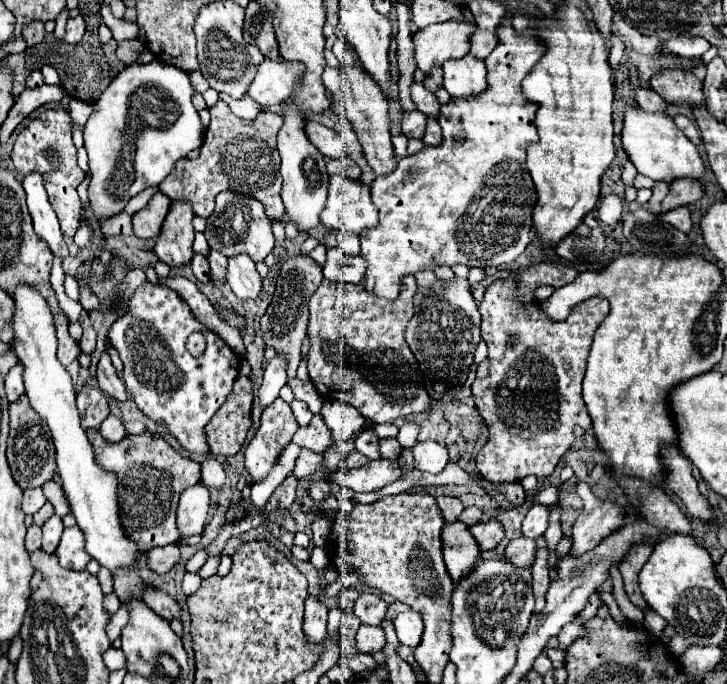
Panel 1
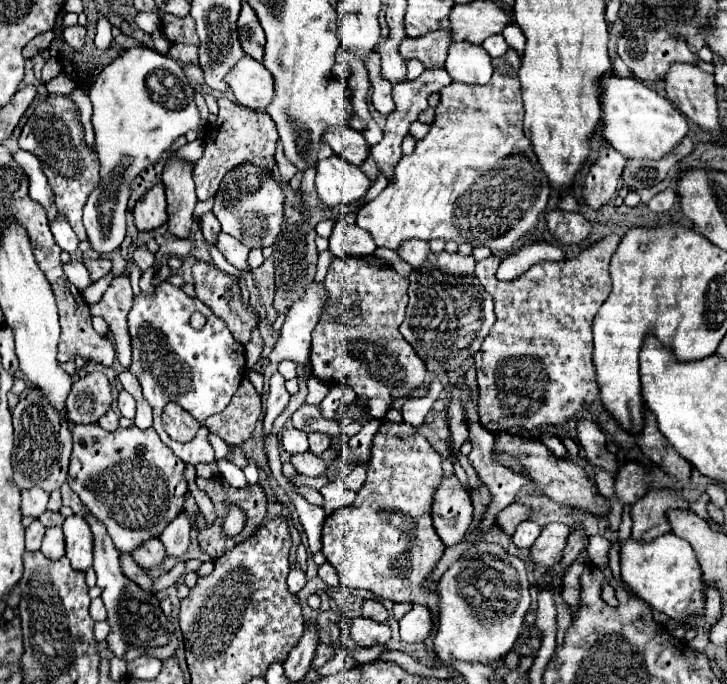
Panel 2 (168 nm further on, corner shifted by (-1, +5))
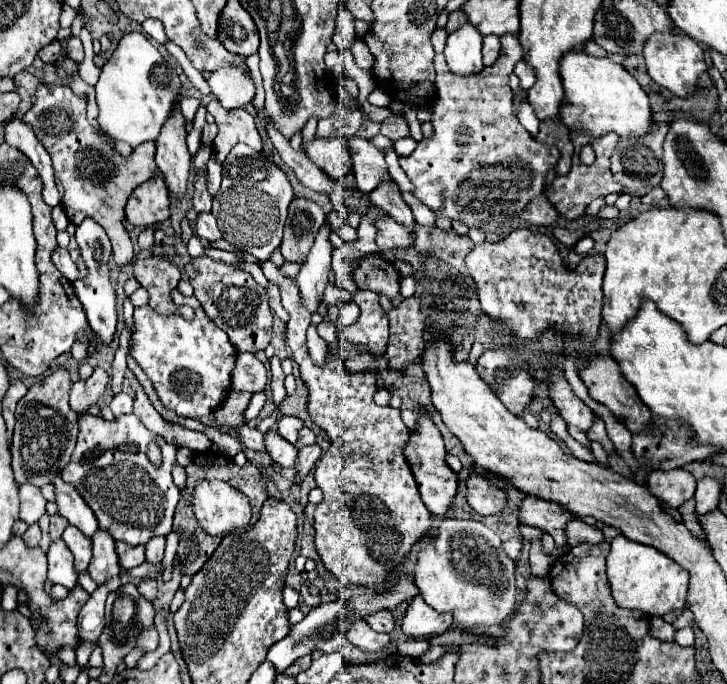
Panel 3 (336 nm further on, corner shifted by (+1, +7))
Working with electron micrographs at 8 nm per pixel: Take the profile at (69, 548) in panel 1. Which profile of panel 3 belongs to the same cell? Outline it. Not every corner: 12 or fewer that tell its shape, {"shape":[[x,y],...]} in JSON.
{"shape":[[68,526],[62,540],[74,554],[74,568],[86,570],[92,542],[76,526]]}

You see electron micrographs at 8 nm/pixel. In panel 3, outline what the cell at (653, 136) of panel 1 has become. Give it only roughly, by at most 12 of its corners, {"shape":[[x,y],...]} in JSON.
{"shape":[[562,56],[568,130],[652,132],[648,94],[624,66]]}

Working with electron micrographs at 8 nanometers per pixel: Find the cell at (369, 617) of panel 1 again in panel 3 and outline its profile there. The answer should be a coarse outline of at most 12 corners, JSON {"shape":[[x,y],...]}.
{"shape":[[378,610],[366,618],[376,632],[392,632],[390,610]]}

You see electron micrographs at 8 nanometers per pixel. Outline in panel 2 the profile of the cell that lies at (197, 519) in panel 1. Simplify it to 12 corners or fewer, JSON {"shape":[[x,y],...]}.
{"shape":[[182,512],[158,540],[168,556],[182,556],[190,544],[192,518]]}

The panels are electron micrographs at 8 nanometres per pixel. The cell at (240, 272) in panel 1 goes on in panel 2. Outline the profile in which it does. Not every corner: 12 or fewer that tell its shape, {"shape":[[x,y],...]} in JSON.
{"shape":[[218,232],[216,248],[238,270],[248,270],[248,248]]}

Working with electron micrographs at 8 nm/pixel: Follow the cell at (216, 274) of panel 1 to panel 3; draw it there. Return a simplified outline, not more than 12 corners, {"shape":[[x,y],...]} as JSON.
{"shape":[[206,174],[196,180],[194,210],[210,212],[212,198],[206,192]]}

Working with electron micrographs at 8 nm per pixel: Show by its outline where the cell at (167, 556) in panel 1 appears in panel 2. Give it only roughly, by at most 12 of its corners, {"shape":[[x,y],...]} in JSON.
{"shape":[[160,540],[144,542],[132,558],[140,568],[160,566],[166,560]]}

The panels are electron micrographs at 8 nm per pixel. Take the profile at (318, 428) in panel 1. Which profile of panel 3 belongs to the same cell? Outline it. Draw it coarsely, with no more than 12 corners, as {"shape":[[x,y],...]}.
{"shape":[[318,444],[298,452],[296,472],[304,478],[320,458]]}

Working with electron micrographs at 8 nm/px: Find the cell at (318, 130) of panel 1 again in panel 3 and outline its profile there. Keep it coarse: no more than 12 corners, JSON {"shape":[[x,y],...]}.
{"shape":[[358,136],[348,146],[356,184],[374,190],[390,178],[380,148]]}

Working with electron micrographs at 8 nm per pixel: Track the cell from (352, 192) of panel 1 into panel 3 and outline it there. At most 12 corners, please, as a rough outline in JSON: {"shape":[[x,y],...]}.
{"shape":[[344,136],[314,138],[306,154],[342,182],[352,172]]}

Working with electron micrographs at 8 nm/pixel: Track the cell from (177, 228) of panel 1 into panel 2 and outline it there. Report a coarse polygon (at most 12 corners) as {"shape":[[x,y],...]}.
{"shape":[[168,162],[162,172],[168,230],[186,238],[198,202],[192,162]]}

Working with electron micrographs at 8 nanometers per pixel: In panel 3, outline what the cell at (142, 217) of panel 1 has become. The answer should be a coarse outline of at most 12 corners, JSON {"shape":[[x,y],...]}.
{"shape":[[164,178],[146,180],[126,202],[126,222],[158,224],[170,216]]}

